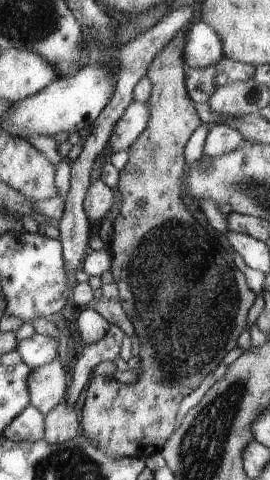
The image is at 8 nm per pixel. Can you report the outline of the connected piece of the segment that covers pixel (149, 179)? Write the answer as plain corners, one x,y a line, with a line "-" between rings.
177,34
155,57
150,63
147,70
148,80
152,83
151,95
148,97
147,105
150,107
150,118
148,119
146,128
139,134
139,137
130,147
129,159
124,168
119,174
119,191
122,193
122,207
114,223
114,236
108,249
111,254
112,266
110,272
113,274
114,282
118,286
118,300
121,302
123,309
126,311
128,318
131,319
135,326
135,335
138,336
140,352
138,358
142,361
137,370
138,379
132,383
121,383
114,377
105,377
98,375
91,378
88,388
86,388
85,398
82,400
84,405
80,410
80,426
82,434
86,435
92,442
98,446
102,452
116,459
122,457
148,458
156,452
160,452
166,442
171,438
171,434
175,432
179,406
184,398
188,396
203,380
210,374
220,363
229,350
237,347
237,340
240,334
246,328
246,312
254,302
254,292
250,294
250,288
246,286
244,274
238,270
232,256
220,246
220,242
216,238
212,238
196,220
194,216
188,212
184,200
182,200
182,176
184,176
184,151
187,142
199,126
201,120
194,109
196,102
192,100
187,90
186,85
186,62
183,58
183,48
185,45
186,36

